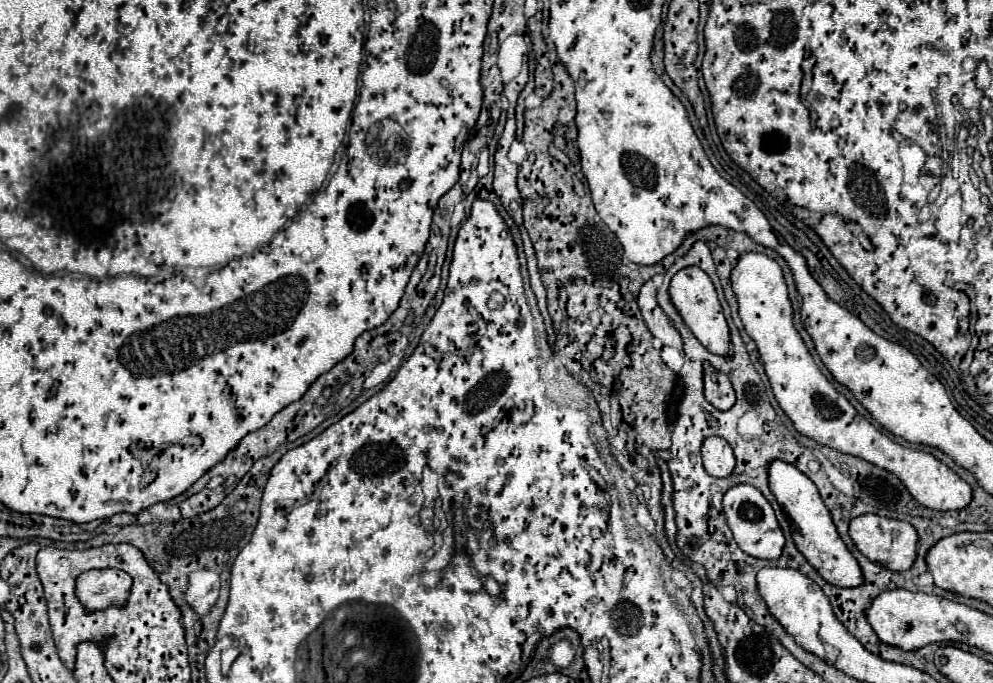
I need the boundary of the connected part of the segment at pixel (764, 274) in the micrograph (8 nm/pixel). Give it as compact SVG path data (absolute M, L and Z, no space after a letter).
M757 252L741 254L737 266L733 268L731 284L739 302L741 322L759 348L773 394L801 434L813 438L821 446L863 458L883 470L893 472L907 486L911 496L925 508L945 512L963 510L969 506L973 500L973 490L963 478L959 478L933 454L905 448L887 438L869 420L865 420L851 406L851 402L841 392L837 392L833 384L821 374L793 324L793 308L787 294L787 284L781 266L773 258Z

